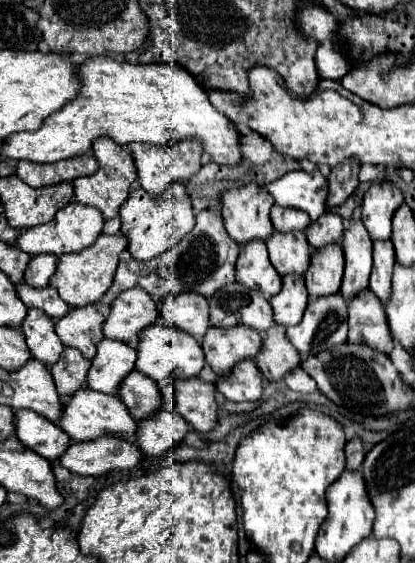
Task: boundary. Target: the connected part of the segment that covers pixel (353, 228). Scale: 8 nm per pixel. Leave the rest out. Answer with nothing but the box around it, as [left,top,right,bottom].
[342,219,372,301]

